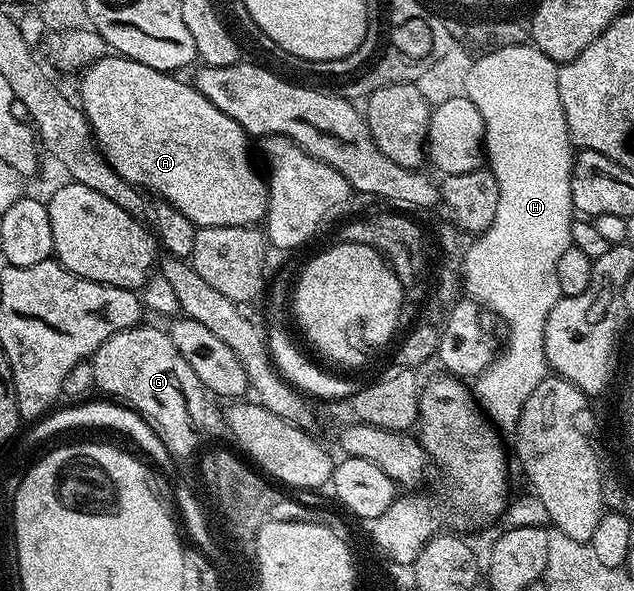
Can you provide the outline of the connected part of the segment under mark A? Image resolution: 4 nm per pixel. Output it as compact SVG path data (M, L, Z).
M105 55L98 58L92 65L83 70L84 78L80 81L80 97L78 96L78 104L88 117L89 123L92 125L92 136L96 139L96 144L103 153L105 159L108 160L110 167L114 169L126 181L137 187L141 191L149 193L161 193L163 200L167 204L172 205L193 222L196 227L238 227L239 225L255 226L257 223L265 220L268 211L268 186L265 178L256 174L254 166L248 162L248 141L249 134L245 133L238 123L234 123L234 119L230 119L230 115L222 115L222 111L218 111L218 107L214 107L214 103L210 103L206 99L206 95L202 95L196 90L195 84L179 81L179 76L172 73L163 73L154 67L146 67L146 63L138 63L129 57L119 55Z

